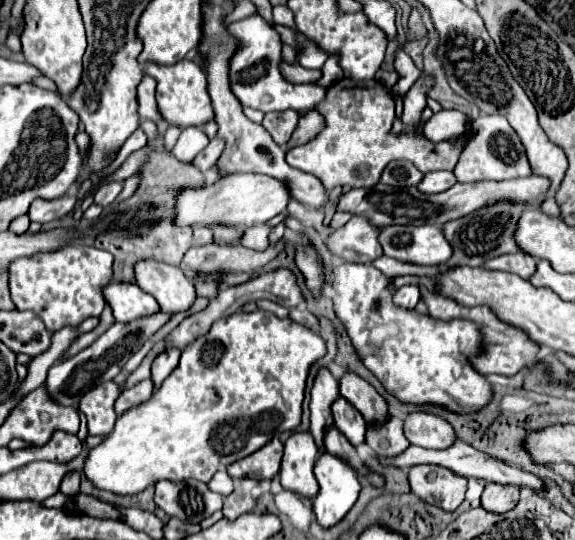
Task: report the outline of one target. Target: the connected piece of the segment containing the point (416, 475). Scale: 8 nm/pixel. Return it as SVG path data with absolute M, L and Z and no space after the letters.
M413 466L409 470L411 492L427 504L453 512L465 498L467 480L439 466Z

